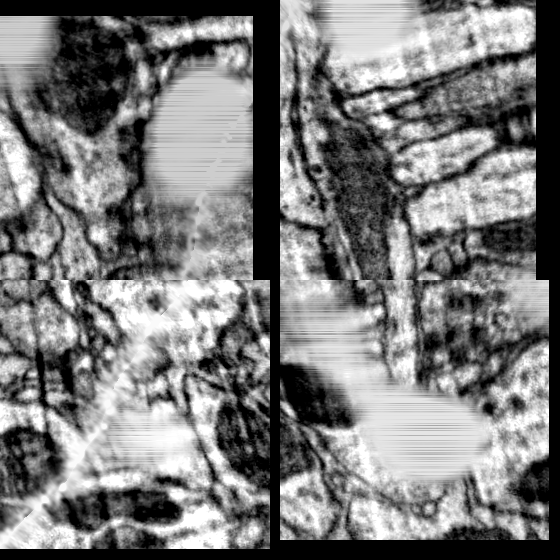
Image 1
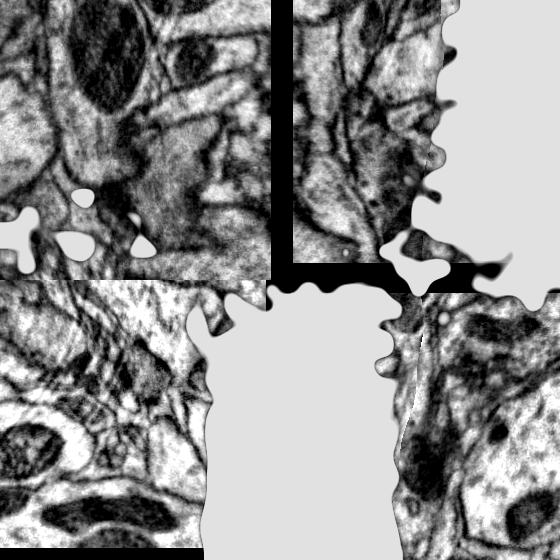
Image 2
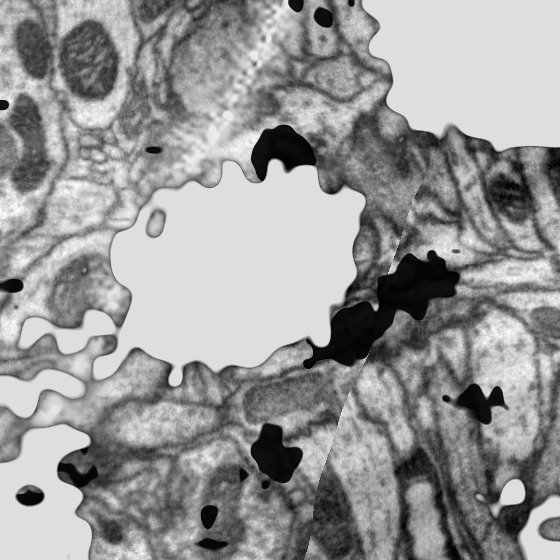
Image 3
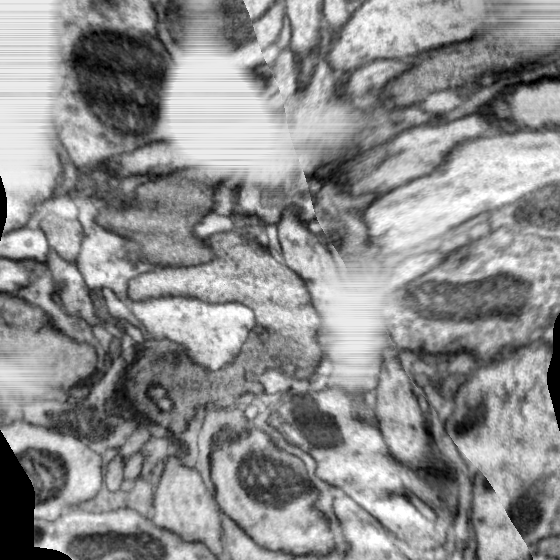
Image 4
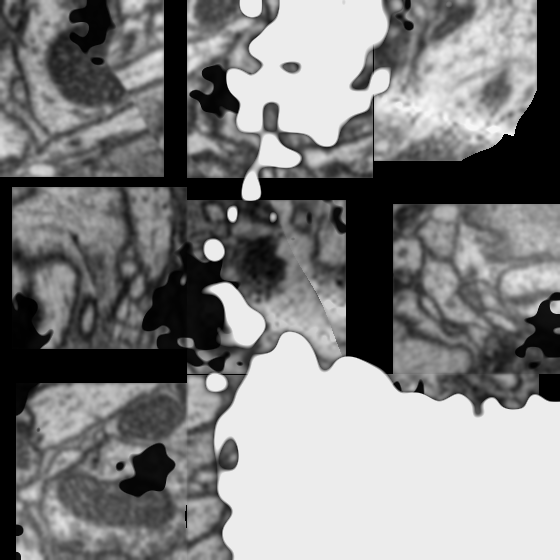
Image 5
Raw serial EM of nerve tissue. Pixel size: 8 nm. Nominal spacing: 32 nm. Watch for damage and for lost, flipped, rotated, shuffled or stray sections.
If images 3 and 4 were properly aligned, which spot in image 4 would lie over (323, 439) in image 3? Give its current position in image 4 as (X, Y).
(398, 215)

